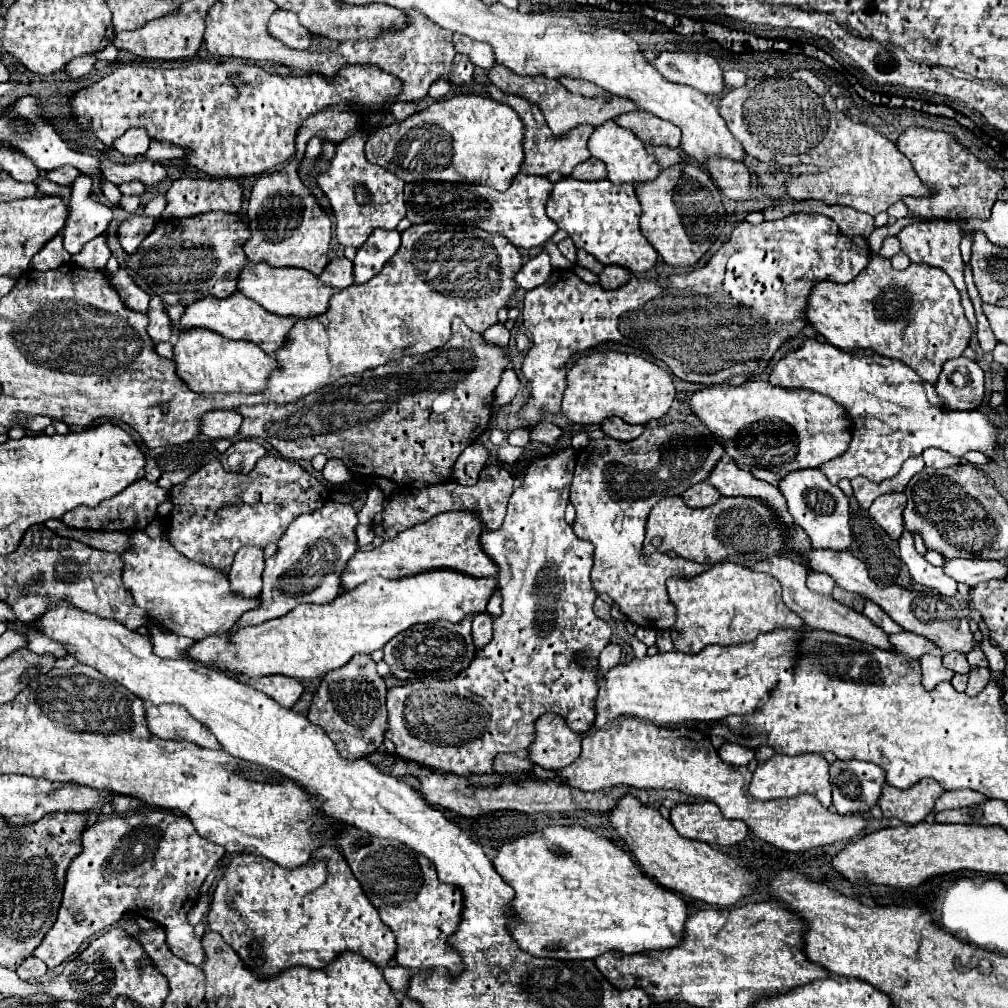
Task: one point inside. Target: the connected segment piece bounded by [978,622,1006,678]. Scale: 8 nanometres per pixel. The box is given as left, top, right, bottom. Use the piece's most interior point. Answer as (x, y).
(994, 655)

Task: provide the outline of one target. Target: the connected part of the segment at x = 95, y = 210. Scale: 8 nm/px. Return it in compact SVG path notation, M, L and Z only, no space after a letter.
M84 174L78 176L72 184L72 196L68 204L70 216L62 232L64 248L70 254L78 254L86 242L108 228L112 220L112 208L100 202L100 198L94 194L92 180Z

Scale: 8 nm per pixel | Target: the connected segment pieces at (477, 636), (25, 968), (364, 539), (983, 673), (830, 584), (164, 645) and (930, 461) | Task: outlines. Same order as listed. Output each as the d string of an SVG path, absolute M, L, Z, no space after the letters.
M478 612L472 624L472 636L476 648L484 648L492 638L492 616L488 612Z
M30 956L30 958L24 960L24 964L18 966L16 974L18 974L18 978L22 978L22 980L34 982L34 980L40 980L40 978L46 974L46 970L48 970L48 968L46 968L46 964L44 964L42 960L38 960L36 956Z
M360 524L360 526L356 528L356 538L358 538L358 546L364 548L364 546L368 546L368 544L372 542L374 532L372 532L370 526L362 526L362 524Z
M978 666L978 668L972 668L968 674L970 674L970 680L968 680L966 694L978 696L984 690L984 686L988 686L988 682L990 682L990 670Z
M810 572L810 574L808 574L808 588L810 588L812 592L830 596L830 594L832 594L832 588L834 588L834 580L832 580L828 574Z
M152 628L152 644L154 652L162 658L188 658L184 652L194 644L194 640L164 632L162 628Z
M928 448L922 452L922 458L926 462L926 466L934 466L934 468L948 468L948 466L956 466L960 464L958 458L948 456L948 452L938 450L938 448Z

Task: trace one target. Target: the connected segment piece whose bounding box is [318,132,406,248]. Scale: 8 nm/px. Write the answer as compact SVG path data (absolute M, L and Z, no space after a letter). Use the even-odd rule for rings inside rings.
M354 134L350 138L346 138L344 142L338 144L336 148L336 156L330 162L330 168L320 174L318 178L318 186L324 190L324 194L328 196L332 210L336 214L336 236L338 242L342 246L356 246L360 248L370 232L374 228L384 228L384 230L394 230L396 224L406 216L406 204L404 204L404 182L392 174L386 172L384 168L370 164L364 156L364 134ZM356 184L364 184L368 188L368 192L372 194L372 200L368 204L356 204L354 200L354 186Z

